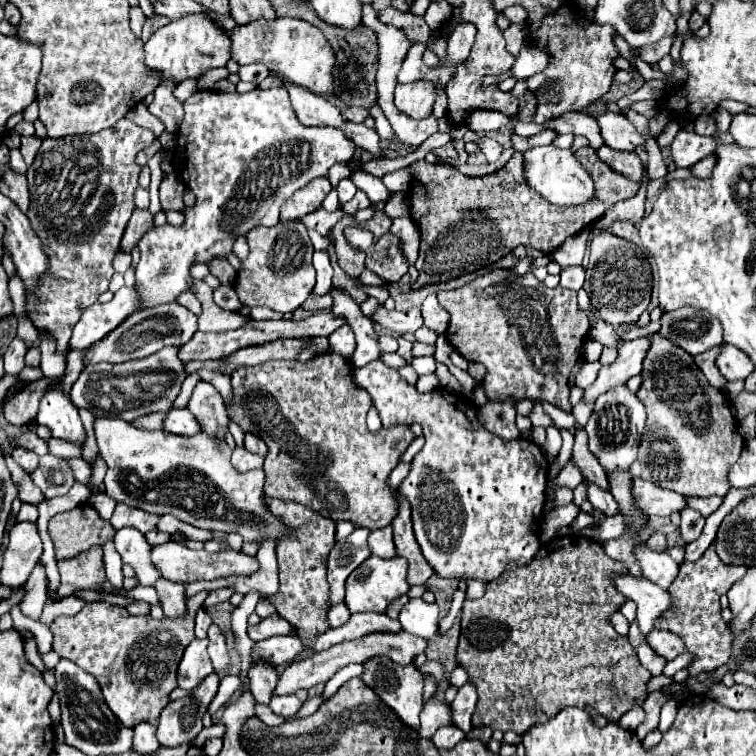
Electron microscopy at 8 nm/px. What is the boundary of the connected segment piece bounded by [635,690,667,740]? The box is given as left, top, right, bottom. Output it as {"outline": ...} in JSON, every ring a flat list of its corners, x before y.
{"outline":[[657,690,657,692,653,692,653,694,649,694,647,698,645,698,645,704,643,704,643,710,645,710,645,720,637,726,637,736,643,740,645,738,645,734,649,732,649,730,653,730,657,724,659,724,659,710,661,710,661,704,665,702,667,698]]}

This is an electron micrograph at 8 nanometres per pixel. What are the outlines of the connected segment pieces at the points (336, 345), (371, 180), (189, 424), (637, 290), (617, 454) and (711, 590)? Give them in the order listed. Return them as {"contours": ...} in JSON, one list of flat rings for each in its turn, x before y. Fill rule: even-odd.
{"contours":[[[343,324,339,326,331,336,329,336,329,344,331,344,331,350,345,356,347,360,351,360,353,356,353,350,355,350,355,336,353,336,353,330,349,328,349,324]],[[363,170,353,172,353,174,351,174,351,180,353,180,353,184,355,184,359,190,363,190,363,192,369,196,371,204,385,202,385,200,389,198,389,194,391,194,391,192,385,188,385,184,381,182,381,178,375,178,375,176,371,176,371,174,363,172]],[[173,408,167,412,165,420,163,420,163,428,165,432,173,432,179,436,193,436,199,432,197,428,197,420,193,420,193,414,187,408]],[[607,230,593,236,589,250,591,254,583,290,589,294,591,306,599,312,601,320,611,326,637,322,651,300,651,268,645,252,637,244,631,244]],[[625,384,621,388,613,388,605,392,605,396,599,396,589,416,589,422,585,426,585,432,589,436,589,450,599,460,603,470,625,472,637,460,637,450,641,444,643,428,645,428,643,404,637,400,633,392,627,390]],[[713,542,697,562,683,564,679,568,675,582,669,586,673,604,665,610,661,618,657,618,655,630,669,630,683,640,685,652,693,654,693,660,687,666,689,676,711,672,717,666,723,666,729,662,733,634,721,618,719,598,729,590,729,584,733,584,733,580,739,580,743,574,745,574,745,566,721,562,721,558,715,552,715,542]]]}

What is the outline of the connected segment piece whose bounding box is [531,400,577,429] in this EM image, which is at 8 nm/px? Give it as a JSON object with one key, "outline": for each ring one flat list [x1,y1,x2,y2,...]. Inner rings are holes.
{"outline":[[531,401,543,406,545,412,550,415,558,429,577,426,576,421,571,413,567,413,561,410,558,407,548,403,547,401]]}

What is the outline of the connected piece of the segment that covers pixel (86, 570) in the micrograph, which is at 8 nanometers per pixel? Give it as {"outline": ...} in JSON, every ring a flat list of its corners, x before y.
{"outline":[[93,546,87,552,77,554,71,560,71,564,65,564,65,560,59,560,57,566,61,574,61,584,71,584,77,590,93,590,97,594,107,594,101,588,107,582,101,546]]}

